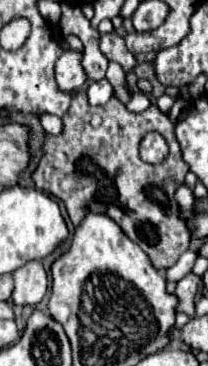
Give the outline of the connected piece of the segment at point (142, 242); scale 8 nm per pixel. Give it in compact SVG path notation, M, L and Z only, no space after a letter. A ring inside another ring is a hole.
M82 91L72 97L62 121L62 135L46 135L44 157L32 175L36 187L64 201L74 227L78 227L88 213L108 215L146 255L150 255L160 273L168 271L190 247L190 227L174 197L188 173L174 137L174 123L156 105L150 105L144 113L132 113L116 97L106 105L92 107ZM94 115L100 117L100 125L92 125ZM150 131L158 131L170 147L168 157L158 165L142 161L138 153L140 141Z

